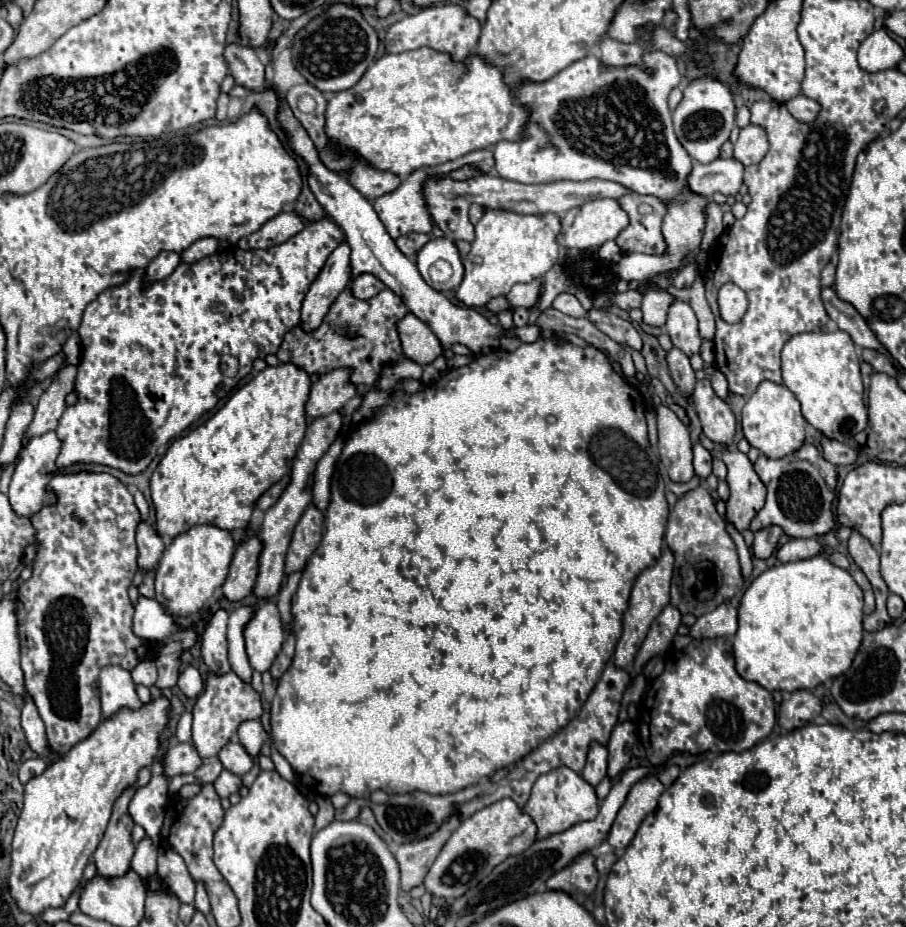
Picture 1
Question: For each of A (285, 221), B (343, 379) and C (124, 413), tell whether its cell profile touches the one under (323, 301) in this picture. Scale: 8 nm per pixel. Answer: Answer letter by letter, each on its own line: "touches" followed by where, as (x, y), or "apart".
A: apart
B: apart
C: touches (315, 279)

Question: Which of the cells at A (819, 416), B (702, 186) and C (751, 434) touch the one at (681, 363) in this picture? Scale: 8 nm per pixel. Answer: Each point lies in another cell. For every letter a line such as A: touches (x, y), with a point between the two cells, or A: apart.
A: apart
B: apart
C: apart

